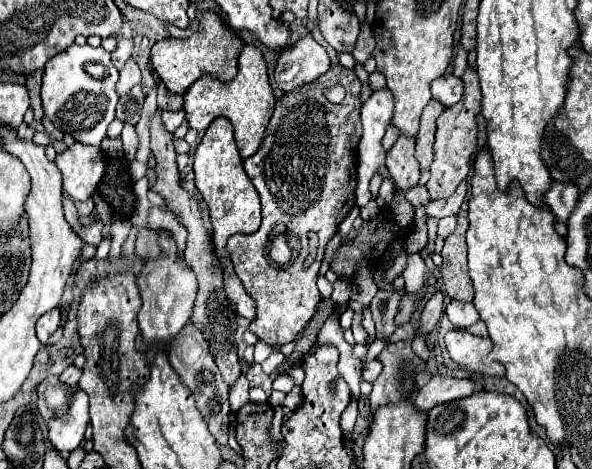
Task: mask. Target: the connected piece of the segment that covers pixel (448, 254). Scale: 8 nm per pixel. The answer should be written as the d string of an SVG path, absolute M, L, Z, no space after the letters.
M470 187L468 192L460 207L460 213L458 213L458 225L452 231L452 235L448 235L444 241L444 249L442 249L444 261L440 267L448 297L458 299L458 301L472 301L474 299L474 289L472 289L472 281L468 277L468 265L466 265L466 237L464 237L466 227L468 227Z

